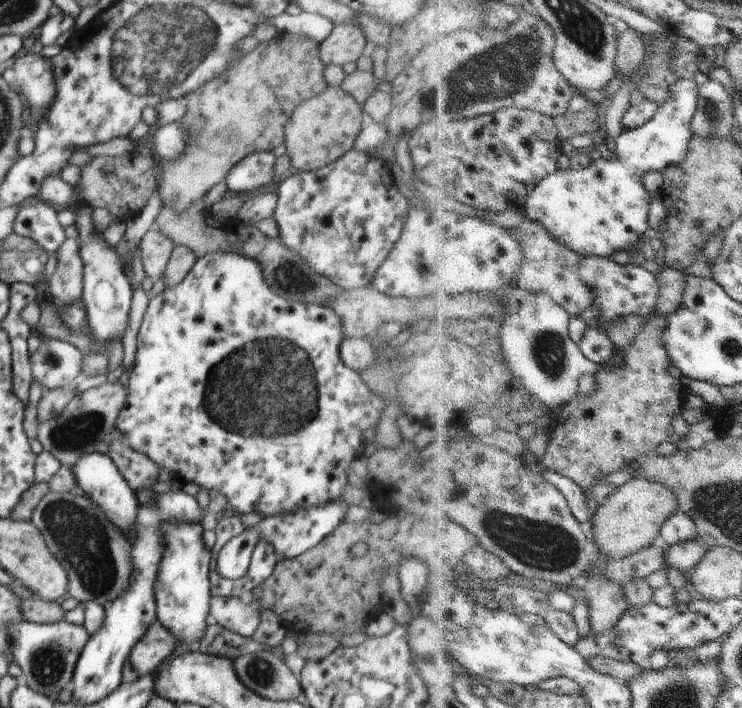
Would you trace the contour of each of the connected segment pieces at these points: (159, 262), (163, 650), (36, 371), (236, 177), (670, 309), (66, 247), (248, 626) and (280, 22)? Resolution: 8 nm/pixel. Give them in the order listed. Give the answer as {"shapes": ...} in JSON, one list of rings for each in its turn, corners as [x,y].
{"shapes":[[[[154,226],[141,240],[140,253],[145,274],[152,281],[162,277],[175,244]]],[[[160,622],[150,626],[146,636],[139,639],[131,650],[132,656],[129,658],[132,670],[140,676],[154,672],[164,662],[164,658],[168,658],[178,646],[176,640],[178,636],[172,636],[168,630],[164,630]]],[[[47,337],[36,348],[36,352],[30,354],[29,359],[31,360],[32,366],[32,378],[36,382],[40,382],[44,390],[70,387],[82,377],[84,353],[64,340]]],[[[256,150],[230,168],[225,178],[230,195],[256,192],[266,184],[273,183],[276,179],[274,175],[276,159],[272,151]]],[[[666,263],[660,266],[661,270],[656,274],[660,280],[660,298],[658,298],[657,313],[663,315],[676,314],[682,308],[684,290],[688,286],[686,273],[676,270]]],[[[68,238],[58,246],[57,266],[49,280],[51,298],[56,306],[70,306],[83,292],[83,260],[77,238]]],[[[239,596],[210,598],[210,619],[223,626],[225,629],[252,636],[258,628],[261,628],[261,611],[253,604],[245,604]]],[[[282,13],[274,18],[265,18],[263,20],[268,24],[272,24],[278,32],[290,34],[304,34],[308,38],[312,38],[316,44],[320,45],[330,35],[334,24],[325,16],[316,13],[302,13],[289,15]]]]}

